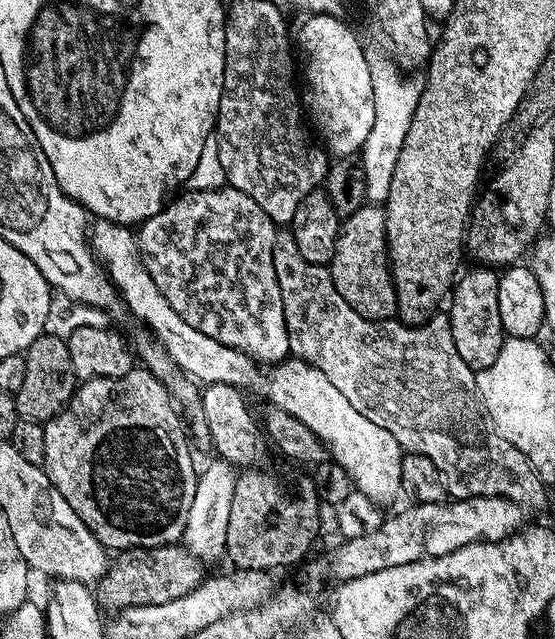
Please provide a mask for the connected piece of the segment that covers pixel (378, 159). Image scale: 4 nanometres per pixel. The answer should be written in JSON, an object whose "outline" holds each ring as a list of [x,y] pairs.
{"outline":[[[367,52],[368,67],[372,71],[372,95],[376,107],[376,119],[372,119],[372,131],[362,144],[360,156],[364,163],[366,180],[366,201],[385,203],[388,199],[388,187],[392,187],[392,171],[396,171],[396,159],[400,159],[400,147],[404,147],[404,135],[412,123],[416,111],[420,85],[414,81],[402,81],[403,70],[385,52]]]}

